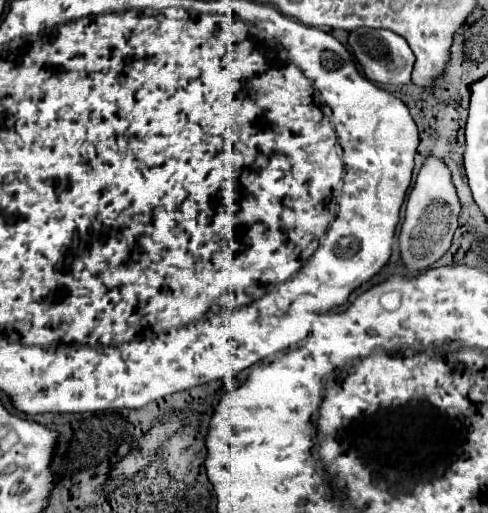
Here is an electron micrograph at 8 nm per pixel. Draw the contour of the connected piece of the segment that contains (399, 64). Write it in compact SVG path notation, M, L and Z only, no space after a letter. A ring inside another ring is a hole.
M361 27L349 33L349 45L353 49L355 59L361 63L365 75L373 83L387 83L387 85L407 85L411 81L411 71L415 63L415 55L411 53L407 41L387 29L367 29Z

